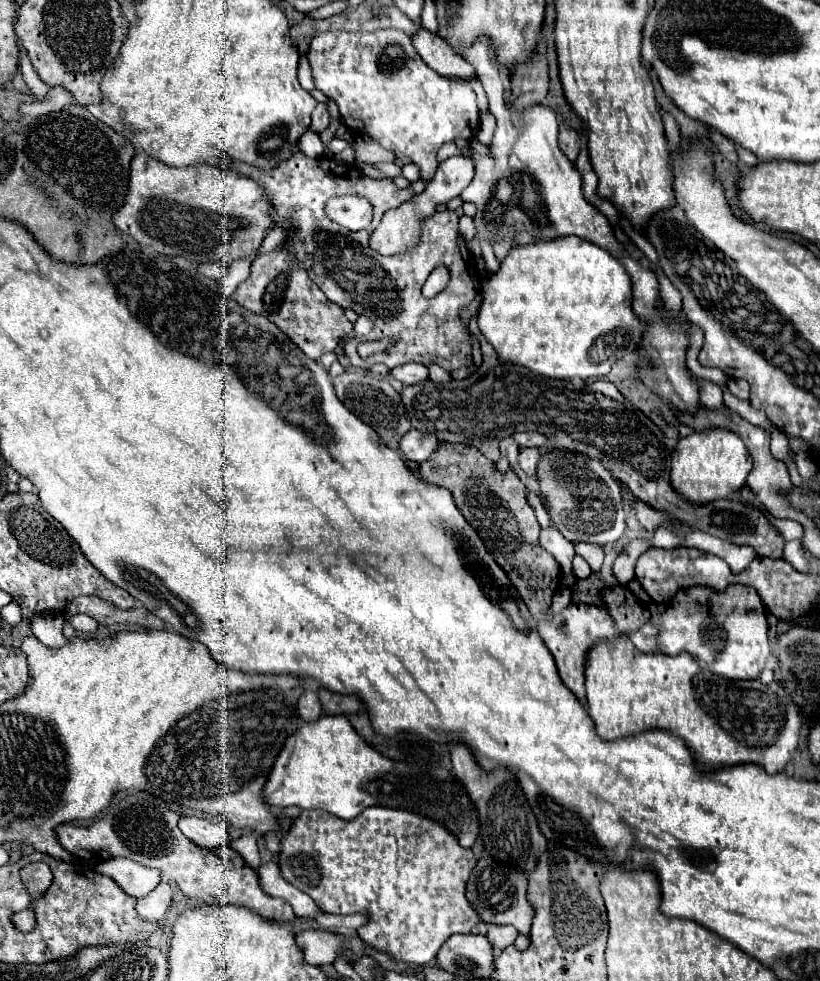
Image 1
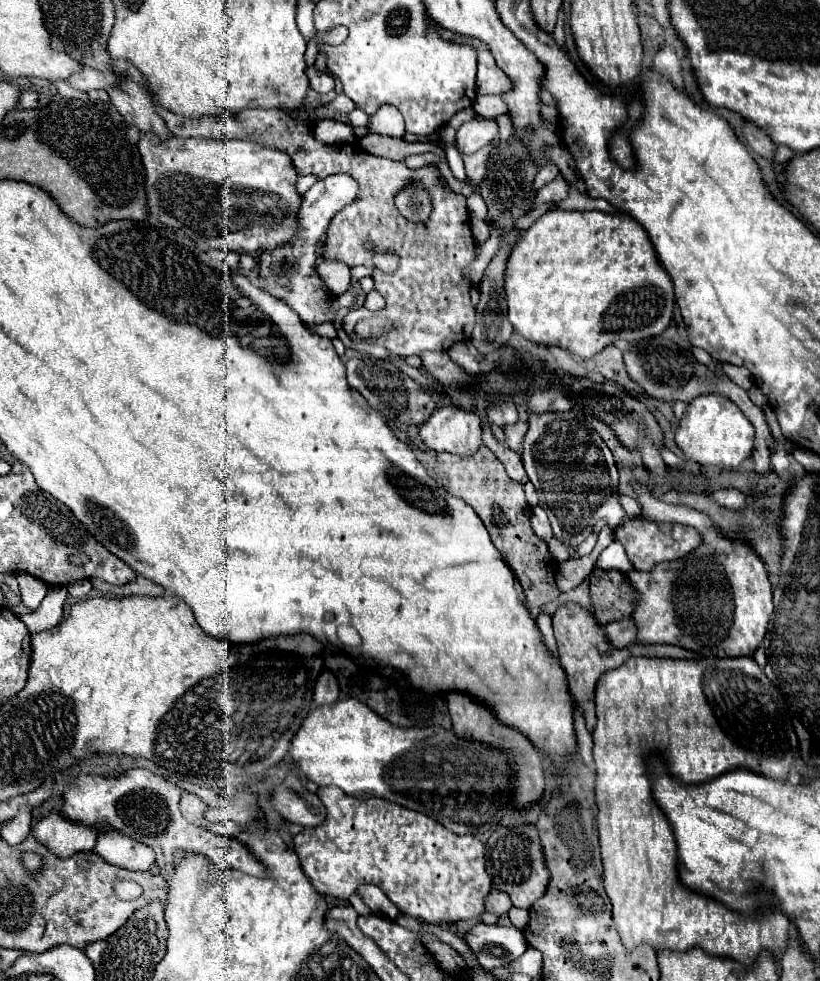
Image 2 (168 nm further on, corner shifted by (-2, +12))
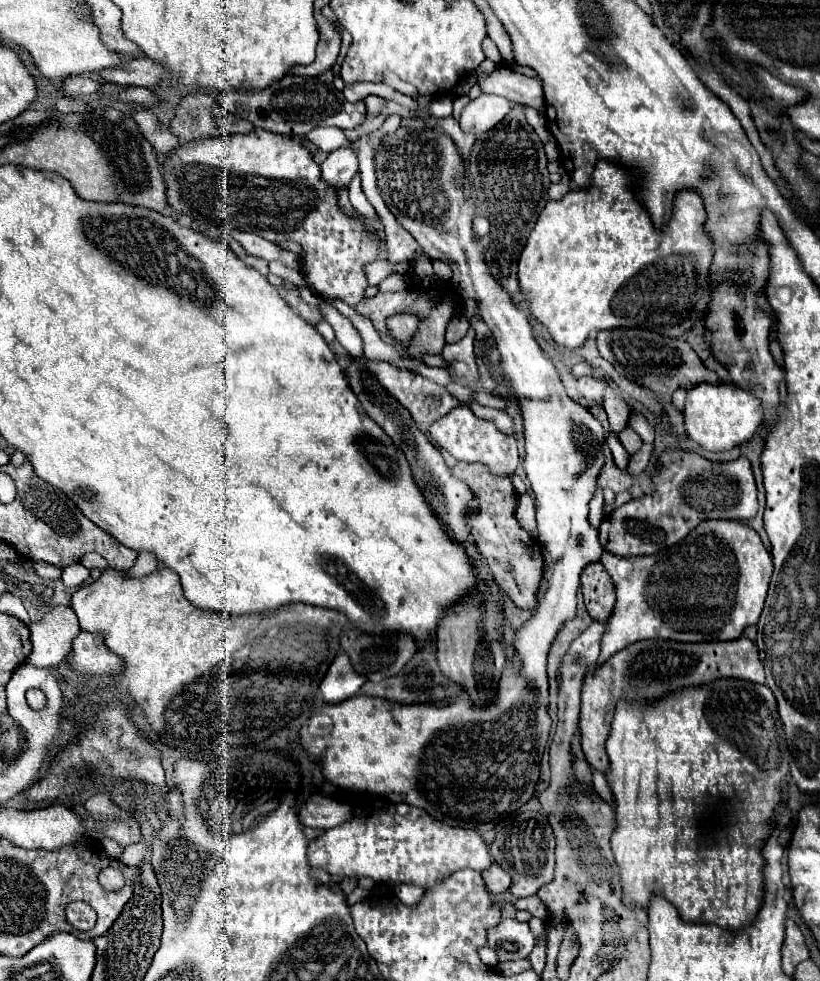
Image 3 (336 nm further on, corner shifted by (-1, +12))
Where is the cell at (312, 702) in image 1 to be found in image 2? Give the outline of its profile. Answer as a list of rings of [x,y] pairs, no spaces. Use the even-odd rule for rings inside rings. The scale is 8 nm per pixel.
[[[324,670],[314,688],[314,702],[318,706],[334,704],[338,700],[338,696],[340,696],[340,686],[338,686],[336,676],[330,670]]]

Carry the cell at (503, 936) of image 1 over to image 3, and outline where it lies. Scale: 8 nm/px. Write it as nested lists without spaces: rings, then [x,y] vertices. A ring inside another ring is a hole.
[[[491,864],[491,868],[483,872],[483,880],[485,880],[487,892],[493,894],[493,896],[499,896],[499,894],[507,892],[509,890],[509,884],[511,884],[509,874],[505,870],[497,868],[497,864]]]

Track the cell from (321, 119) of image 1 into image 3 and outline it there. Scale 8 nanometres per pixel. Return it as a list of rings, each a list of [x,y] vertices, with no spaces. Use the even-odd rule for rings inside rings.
[[[315,12],[315,20],[319,22],[319,28],[321,28],[321,38],[319,38],[319,44],[317,44],[317,58],[315,58],[313,64],[309,64],[305,68],[293,68],[293,74],[319,76],[327,70],[331,70],[331,66],[337,60],[339,46],[341,46],[341,36],[333,30],[331,22],[321,16],[321,12]]]

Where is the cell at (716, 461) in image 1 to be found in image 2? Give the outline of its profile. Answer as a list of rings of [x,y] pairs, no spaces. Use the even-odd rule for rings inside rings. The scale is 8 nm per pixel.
[[[702,394],[688,404],[676,430],[676,444],[690,460],[734,468],[752,454],[754,426],[732,400],[726,400],[726,396]]]

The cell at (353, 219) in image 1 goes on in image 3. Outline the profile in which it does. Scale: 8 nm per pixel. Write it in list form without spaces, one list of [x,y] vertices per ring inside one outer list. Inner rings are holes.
[[[351,148],[333,150],[321,164],[321,180],[337,188],[339,192],[351,182],[355,174],[357,174],[357,156]]]

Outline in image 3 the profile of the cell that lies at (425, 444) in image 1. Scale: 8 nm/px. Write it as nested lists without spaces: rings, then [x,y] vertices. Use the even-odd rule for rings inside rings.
[[[457,406],[453,408],[453,412],[449,412],[447,416],[441,416],[441,420],[435,420],[429,428],[431,440],[441,446],[443,450],[447,450],[451,456],[455,456],[457,460],[465,460],[465,462],[483,462],[491,468],[493,474],[509,474],[517,468],[519,464],[519,452],[517,452],[517,444],[513,436],[505,436],[501,434],[493,422],[487,420],[479,420],[469,406]]]

